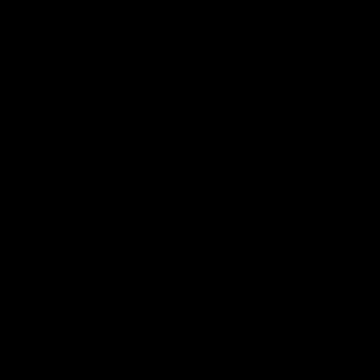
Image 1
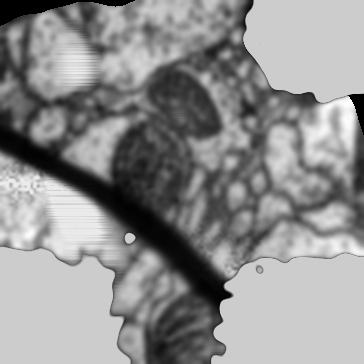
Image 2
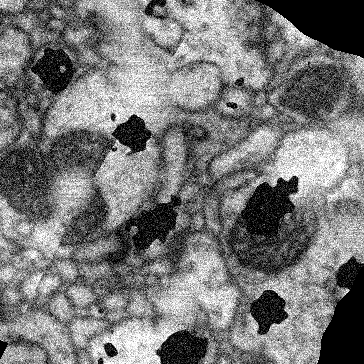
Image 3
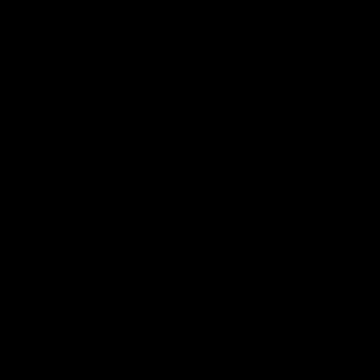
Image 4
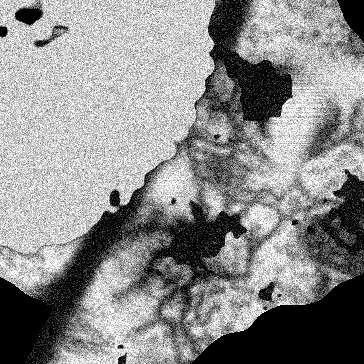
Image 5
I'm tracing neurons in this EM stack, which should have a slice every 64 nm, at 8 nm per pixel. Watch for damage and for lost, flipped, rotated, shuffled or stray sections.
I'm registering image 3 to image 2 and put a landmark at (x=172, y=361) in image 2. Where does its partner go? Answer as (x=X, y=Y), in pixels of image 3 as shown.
(x=306, y=209)

